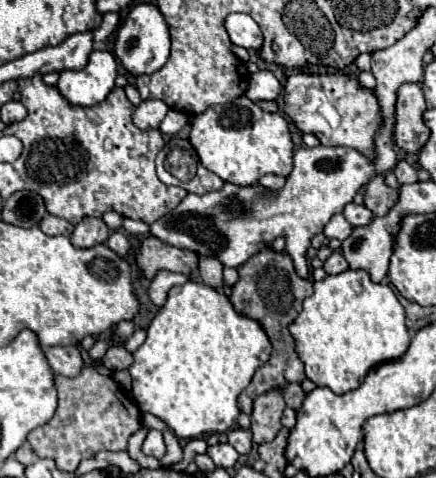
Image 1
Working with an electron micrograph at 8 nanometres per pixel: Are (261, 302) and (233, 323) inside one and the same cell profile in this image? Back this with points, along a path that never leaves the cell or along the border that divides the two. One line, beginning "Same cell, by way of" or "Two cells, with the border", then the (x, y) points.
Two cells, with the border (229, 297), (232, 306), (238, 311), (238, 314), (254, 319), (262, 326), (273, 348), (271, 358), (254, 374), (250, 385), (246, 388)

